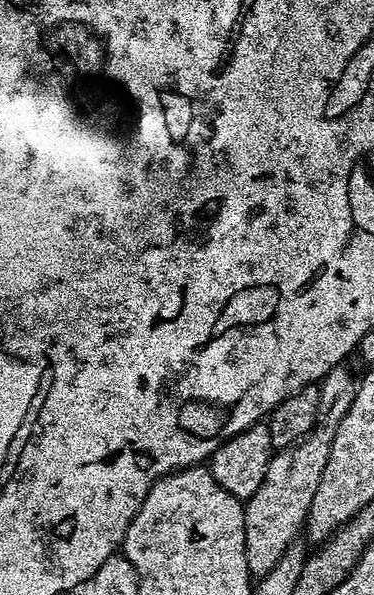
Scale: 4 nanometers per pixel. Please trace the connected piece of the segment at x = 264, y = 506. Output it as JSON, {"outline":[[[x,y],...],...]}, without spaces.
{"outline":[[[340,366],[329,370],[329,374],[323,377],[319,384],[319,421],[315,429],[310,432],[304,440],[294,444],[292,448],[276,451],[269,462],[269,470],[265,470],[265,482],[257,488],[257,494],[253,494],[245,502],[243,513],[245,514],[245,562],[249,566],[252,577],[262,578],[269,574],[281,562],[281,556],[289,546],[300,539],[304,531],[307,515],[313,502],[313,494],[317,494],[317,486],[321,483],[321,474],[325,474],[325,462],[329,462],[329,450],[333,446],[333,438],[337,434],[337,426],[341,418],[353,406],[355,401],[355,389],[357,387],[357,376]]]}

